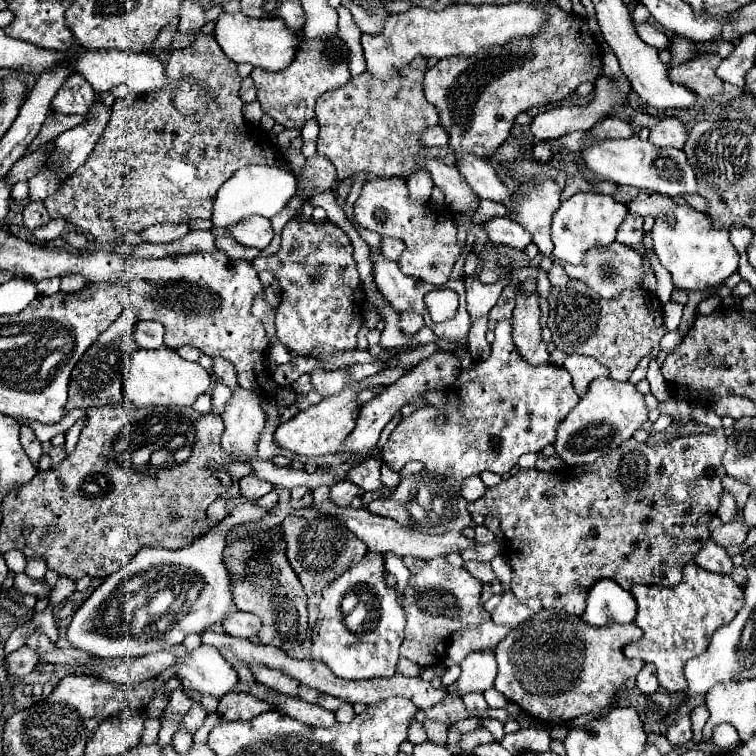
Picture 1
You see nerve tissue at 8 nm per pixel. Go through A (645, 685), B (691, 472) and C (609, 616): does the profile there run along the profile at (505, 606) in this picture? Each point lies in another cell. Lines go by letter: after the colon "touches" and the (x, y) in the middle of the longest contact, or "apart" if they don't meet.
A: apart
B: touches (518, 597)
C: apart

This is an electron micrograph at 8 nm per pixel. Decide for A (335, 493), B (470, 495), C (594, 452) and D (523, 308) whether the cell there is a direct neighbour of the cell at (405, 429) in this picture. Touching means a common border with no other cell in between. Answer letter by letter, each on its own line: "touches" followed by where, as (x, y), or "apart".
A: apart
B: touches (469, 477)
C: touches (564, 419)
D: touches (518, 350)

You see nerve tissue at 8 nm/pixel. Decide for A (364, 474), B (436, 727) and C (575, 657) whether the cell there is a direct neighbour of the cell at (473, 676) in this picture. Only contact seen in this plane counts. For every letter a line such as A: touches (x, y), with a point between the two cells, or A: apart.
A: apart
B: apart
C: touches (497, 666)

